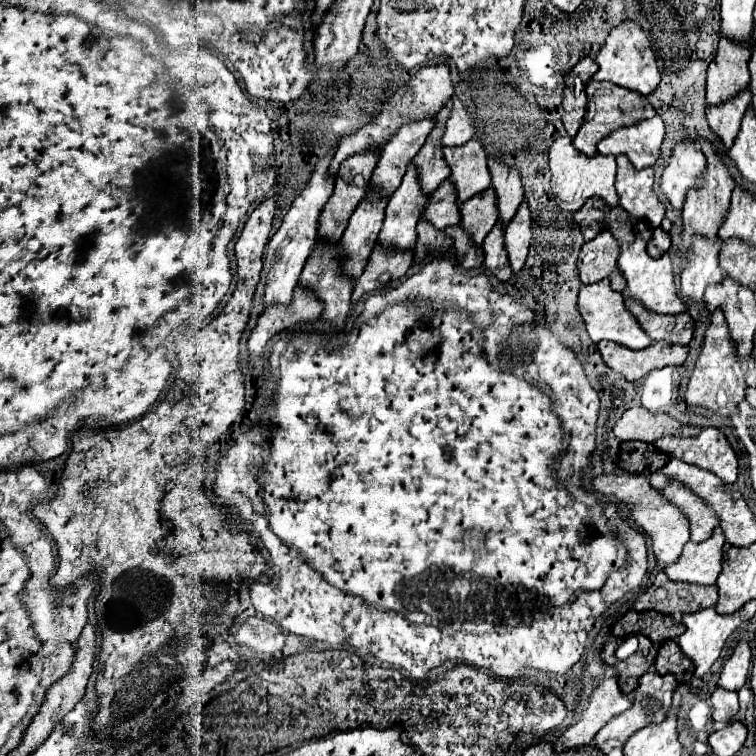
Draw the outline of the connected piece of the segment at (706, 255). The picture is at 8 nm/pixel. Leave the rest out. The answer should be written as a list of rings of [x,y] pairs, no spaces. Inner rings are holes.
[[[704,237],[692,239],[692,251],[688,257],[688,267],[682,271],[680,291],[688,301],[702,303],[704,291],[710,285],[718,285],[726,275],[718,267],[718,251],[722,241],[710,241]]]

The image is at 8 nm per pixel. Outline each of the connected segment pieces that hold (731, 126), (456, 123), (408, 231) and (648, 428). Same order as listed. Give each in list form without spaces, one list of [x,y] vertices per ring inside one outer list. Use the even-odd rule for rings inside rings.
[[[746,89],[738,97],[706,109],[706,121],[710,129],[720,137],[724,151],[728,151],[734,145],[734,139],[740,131],[740,123],[748,105],[750,105],[750,91]]]
[[[454,109],[446,121],[446,131],[442,137],[444,147],[458,147],[464,145],[472,139],[474,129],[472,129],[472,119],[464,109]]]
[[[410,163],[402,179],[402,185],[388,199],[386,217],[382,223],[382,231],[378,235],[378,243],[388,249],[412,249],[416,243],[416,223],[422,215],[428,197],[430,195],[420,191],[416,167],[414,163]]]
[[[644,407],[628,409],[620,421],[614,425],[614,435],[620,441],[642,441],[656,443],[660,437],[692,437],[698,435],[698,427],[686,427],[674,421],[670,415],[652,415]]]

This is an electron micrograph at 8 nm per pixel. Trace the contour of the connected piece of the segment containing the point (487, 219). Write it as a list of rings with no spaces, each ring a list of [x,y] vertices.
[[[490,187],[488,191],[482,191],[482,193],[470,197],[466,203],[462,203],[460,205],[460,217],[462,217],[460,225],[464,227],[464,231],[480,247],[482,239],[490,233],[490,229],[498,221],[494,189]]]

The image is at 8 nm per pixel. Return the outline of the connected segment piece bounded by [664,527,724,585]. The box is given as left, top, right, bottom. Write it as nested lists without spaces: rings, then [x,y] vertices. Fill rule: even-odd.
[[[716,527],[712,537],[706,539],[704,543],[688,541],[682,555],[678,557],[678,563],[666,565],[664,573],[668,575],[670,581],[714,585],[720,573],[722,545],[724,545],[724,533],[720,527]]]

